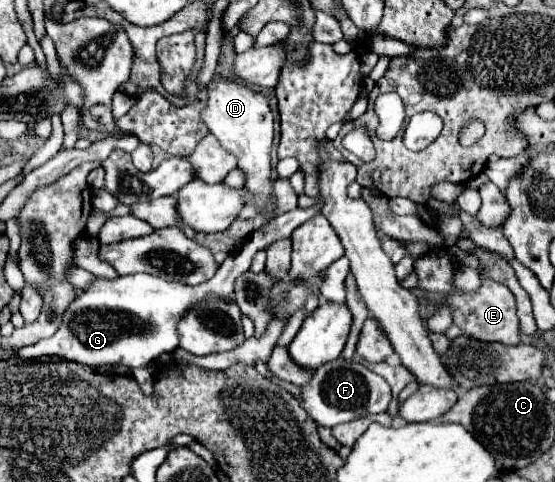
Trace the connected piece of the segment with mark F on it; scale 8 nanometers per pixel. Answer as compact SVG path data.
M344 358L320 366L310 378L310 382L304 384L300 390L302 390L302 408L318 426L328 426L328 428L342 422L350 422L354 418L362 418L366 414L386 412L392 400L390 386L384 378L370 372L360 362Z

